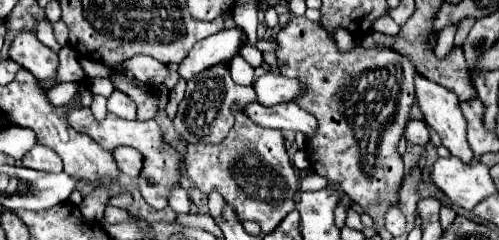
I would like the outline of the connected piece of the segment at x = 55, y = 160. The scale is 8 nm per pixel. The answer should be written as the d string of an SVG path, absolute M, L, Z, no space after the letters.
M36 145L32 147L24 159L22 159L22 165L28 167L28 169L36 169L36 171L48 171L48 173L60 173L62 171L62 163L60 163L60 157L44 147L44 145Z

